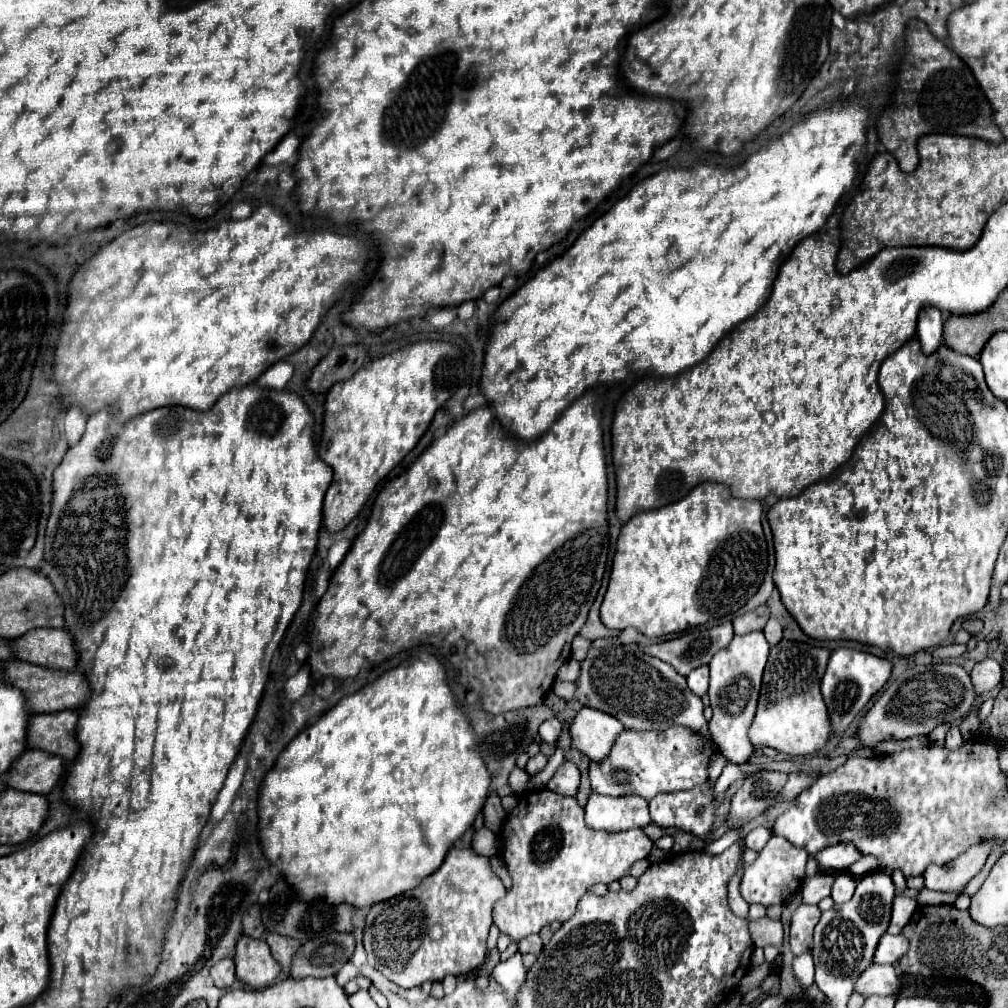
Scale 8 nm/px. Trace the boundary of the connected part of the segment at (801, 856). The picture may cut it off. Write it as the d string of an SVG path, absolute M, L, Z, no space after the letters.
M773 835L767 845L759 851L755 863L745 865L745 873L741 879L741 895L747 903L761 903L765 907L783 903L791 893L799 889L801 879L805 877L805 863L807 863L807 851L791 845L787 839Z

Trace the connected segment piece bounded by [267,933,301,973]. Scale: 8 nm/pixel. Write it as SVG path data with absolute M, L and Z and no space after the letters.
M269 933L267 935L267 943L271 947L271 953L273 957L277 959L277 963L283 967L283 971L287 973L289 967L291 967L291 959L295 955L295 951L301 947L301 943L297 939L291 939L291 937L283 937L283 935L275 935L275 933Z

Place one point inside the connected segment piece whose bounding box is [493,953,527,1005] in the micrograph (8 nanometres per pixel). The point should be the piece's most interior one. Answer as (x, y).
(510, 974)

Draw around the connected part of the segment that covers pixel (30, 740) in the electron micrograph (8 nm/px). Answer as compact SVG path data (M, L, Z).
M57 711L31 715L27 725L27 747L49 751L65 761L71 761L79 753L79 743L75 741L77 713Z

